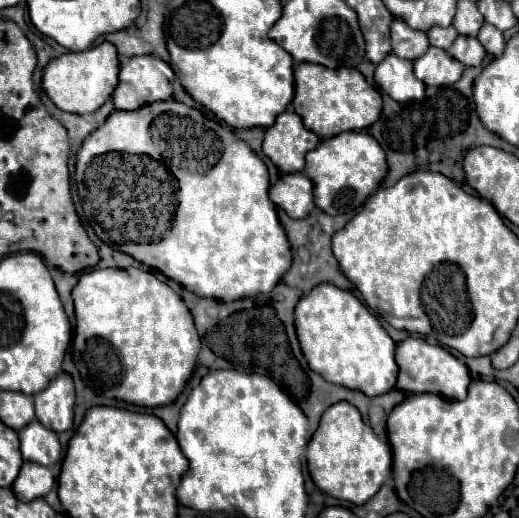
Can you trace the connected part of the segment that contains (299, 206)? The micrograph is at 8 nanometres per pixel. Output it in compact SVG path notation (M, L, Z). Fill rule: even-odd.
M287 173L269 189L269 199L289 217L303 219L313 209L313 183L303 173Z

